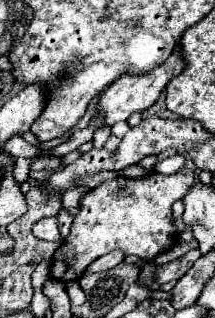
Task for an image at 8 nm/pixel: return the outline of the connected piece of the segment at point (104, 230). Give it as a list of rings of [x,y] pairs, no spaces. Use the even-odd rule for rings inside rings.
[[[183,170],[173,176],[155,172],[153,176],[137,180],[113,178],[95,188],[95,192],[87,192],[81,200],[81,212],[75,216],[69,236],[55,252],[51,266],[53,278],[63,282],[77,280],[93,260],[113,250],[121,250],[123,254],[133,254],[149,262],[171,248],[171,244],[177,242],[171,206],[183,198],[191,188],[191,182],[195,182],[195,174],[191,170]]]

